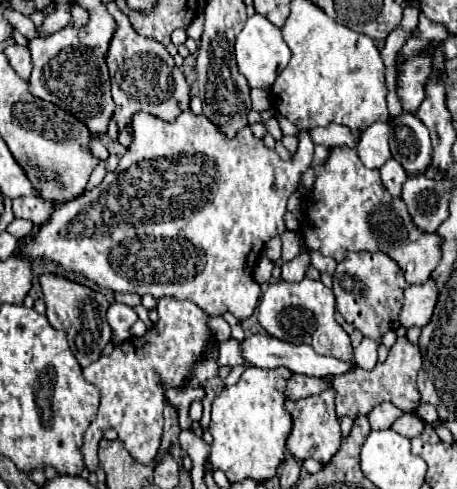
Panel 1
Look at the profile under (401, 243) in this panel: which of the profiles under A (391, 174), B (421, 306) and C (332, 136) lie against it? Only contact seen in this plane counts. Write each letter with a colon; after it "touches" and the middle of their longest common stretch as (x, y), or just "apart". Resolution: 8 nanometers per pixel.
A: touches (385, 186)
B: touches (420, 283)
C: touches (344, 146)

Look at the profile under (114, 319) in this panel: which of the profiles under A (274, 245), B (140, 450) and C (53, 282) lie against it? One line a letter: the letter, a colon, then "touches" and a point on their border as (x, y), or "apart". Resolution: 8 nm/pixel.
A: apart
B: touches (123, 342)
C: touches (107, 319)

